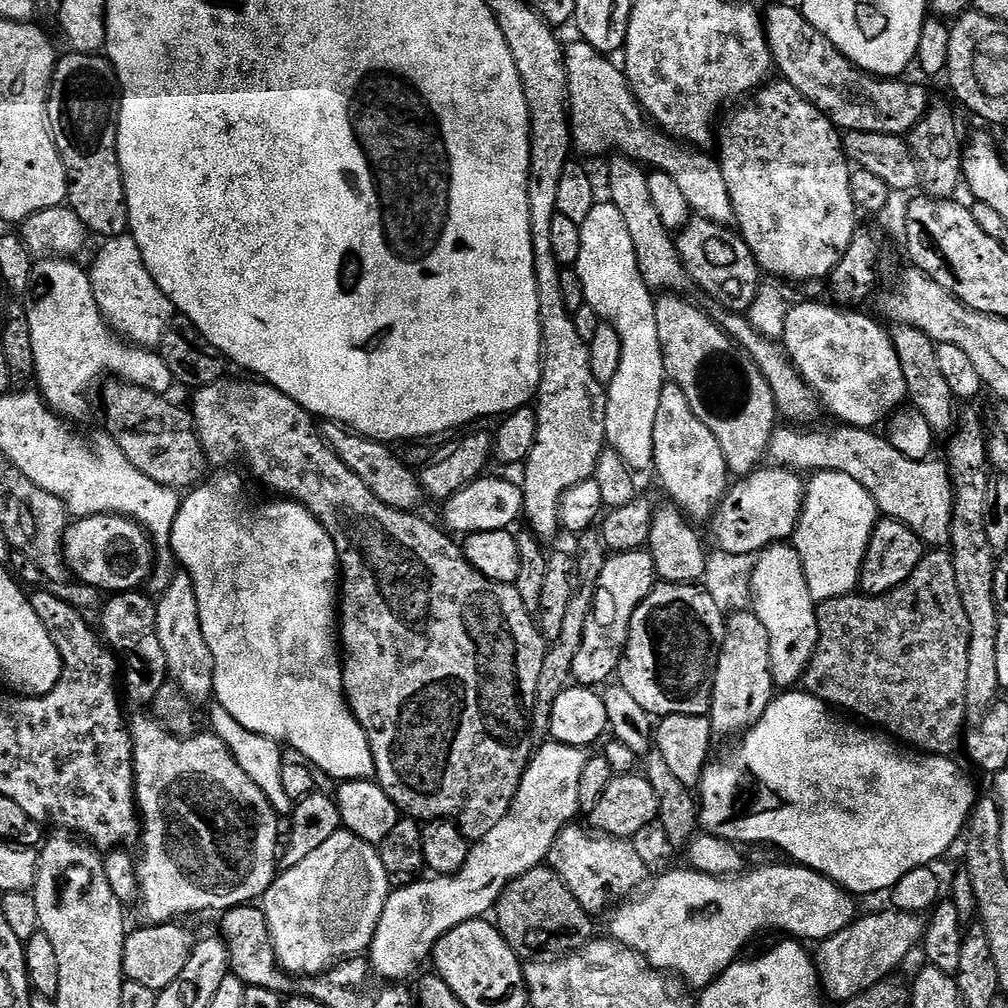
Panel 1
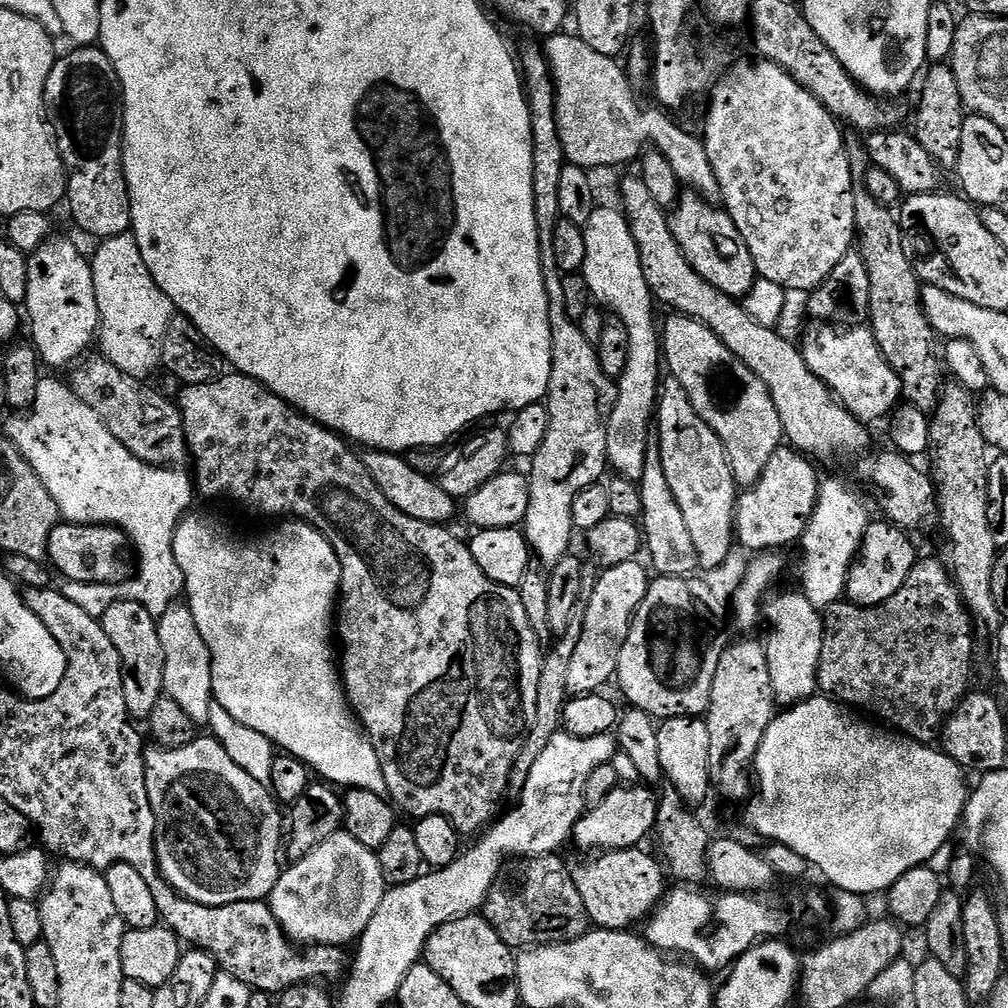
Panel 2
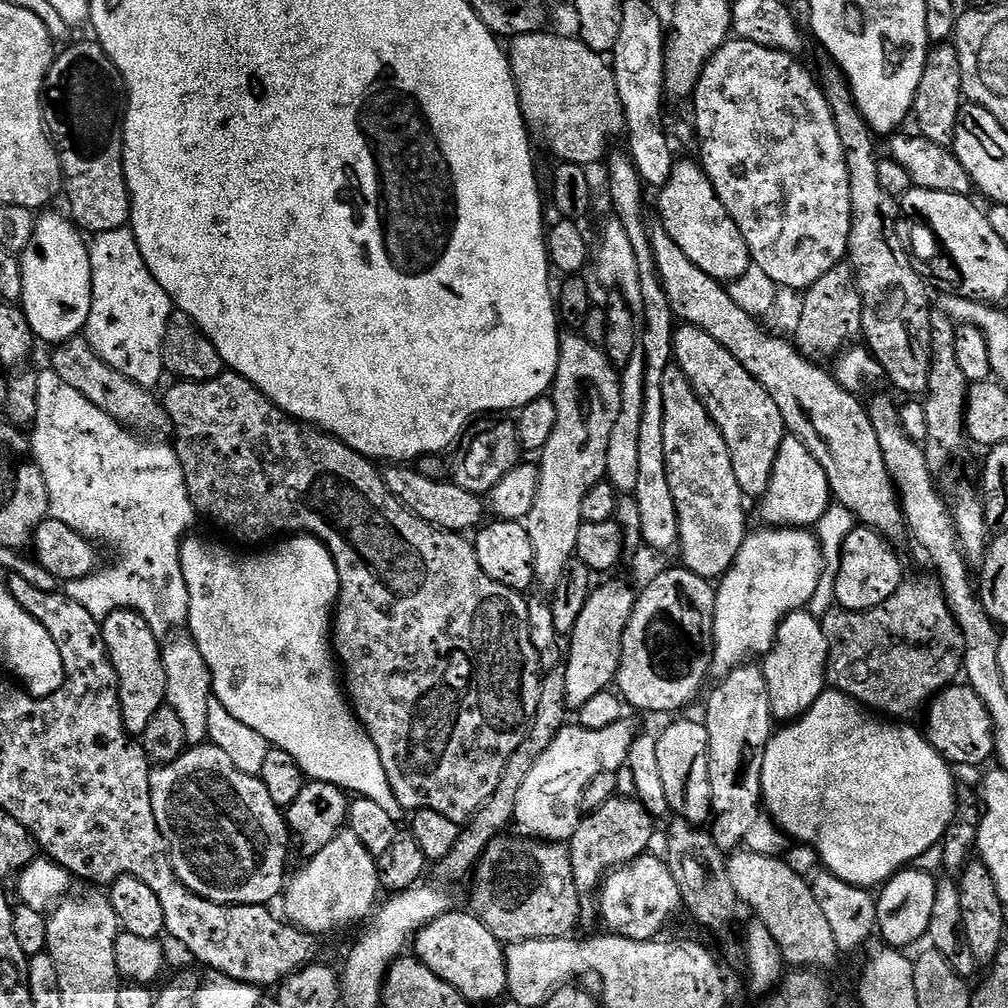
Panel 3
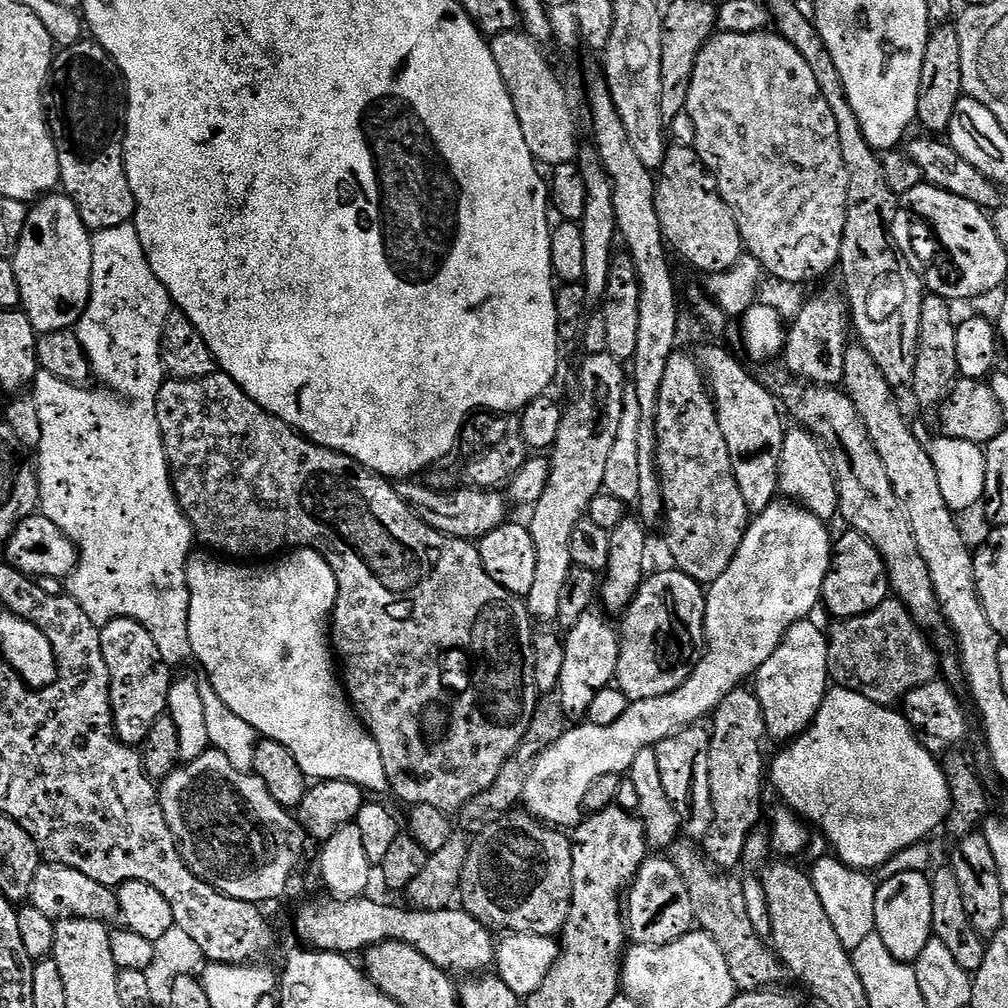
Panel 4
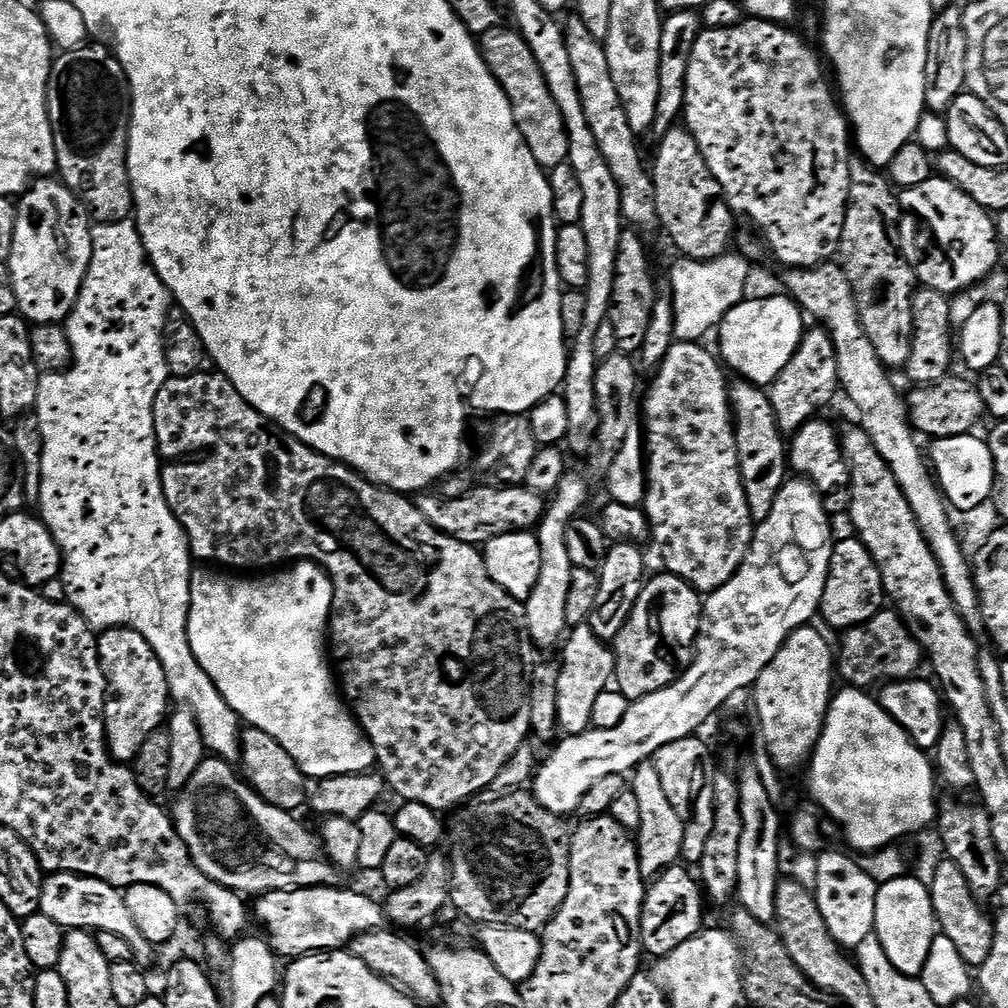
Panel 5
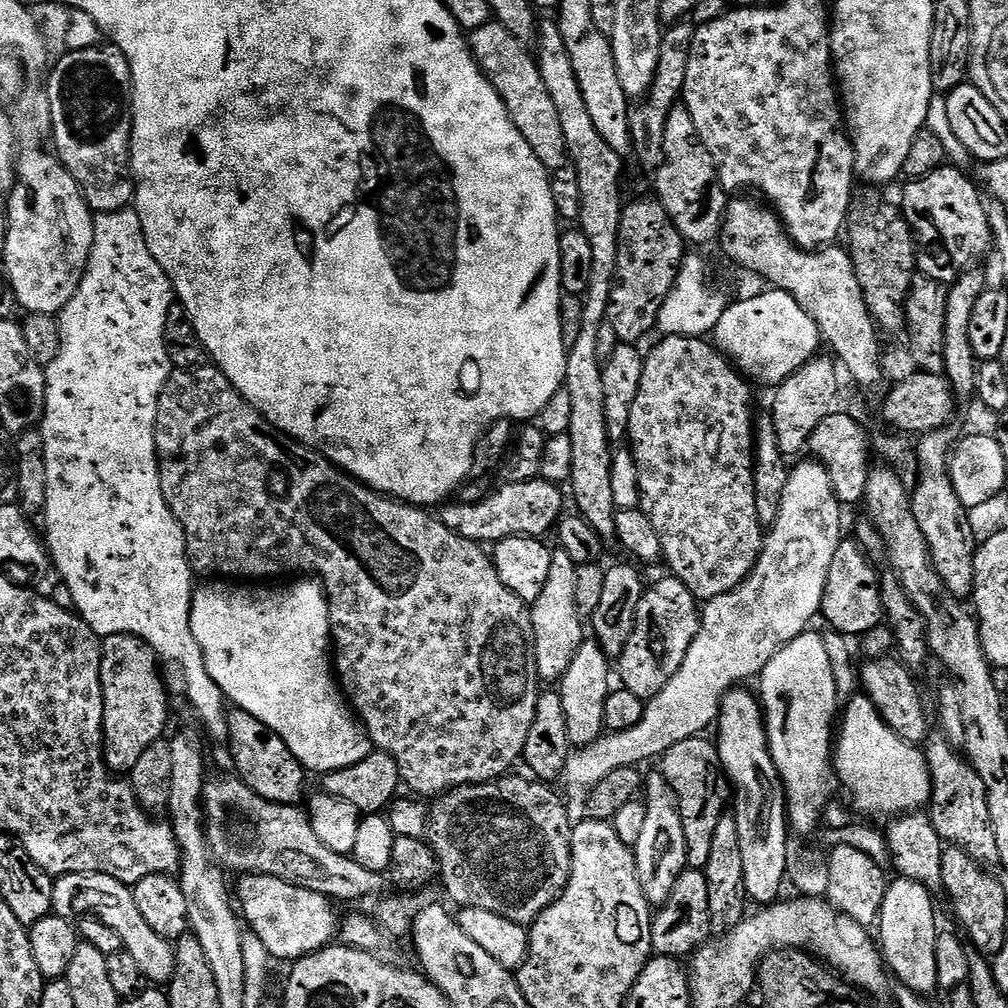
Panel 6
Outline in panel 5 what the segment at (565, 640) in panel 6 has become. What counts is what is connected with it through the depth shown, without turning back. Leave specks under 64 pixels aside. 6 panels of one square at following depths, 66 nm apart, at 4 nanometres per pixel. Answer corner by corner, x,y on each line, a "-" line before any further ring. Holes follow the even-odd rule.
572,470
565,471
562,482
556,487
555,492
551,493
550,499
547,501
544,509
544,517
538,525
536,537
542,546
542,570
538,573
538,586
534,586
534,594
530,594
530,598
524,604
524,609
526,610
526,622
532,635
532,642
540,650
552,648
556,643
557,647
565,639
566,633
570,628
566,622
566,597
570,595
570,574
572,573
573,567
570,562
570,550
568,549
568,527
572,520
577,519
583,513
580,511
583,510
584,503
587,500
587,478
579,476
578,473
572,472

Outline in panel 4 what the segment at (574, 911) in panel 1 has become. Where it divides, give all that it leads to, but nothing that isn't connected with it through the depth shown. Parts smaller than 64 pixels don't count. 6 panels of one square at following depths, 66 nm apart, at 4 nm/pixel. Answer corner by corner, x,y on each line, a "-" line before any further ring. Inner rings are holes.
513,810
503,813
493,824
488,824
480,832
480,837
471,841
469,856
466,858
465,868
462,870
460,892
462,893
463,911
469,912
475,920
482,922
489,929
504,928
505,933
525,932
526,934
538,934
539,936
559,937
564,931
564,923
570,914
572,905
572,841
561,829
553,828
550,824
545,824
542,820
537,820
531,812
527,810

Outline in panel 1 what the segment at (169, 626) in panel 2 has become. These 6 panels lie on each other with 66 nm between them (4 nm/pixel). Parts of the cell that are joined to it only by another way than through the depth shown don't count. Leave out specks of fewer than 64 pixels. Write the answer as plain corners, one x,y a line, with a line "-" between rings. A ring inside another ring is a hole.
177,571
166,590
159,595
156,629
158,642
162,642
162,650
166,650
169,677
193,702
211,701
214,696
214,654
210,654
210,646
206,646
206,634
202,634
197,594
192,576
187,571

